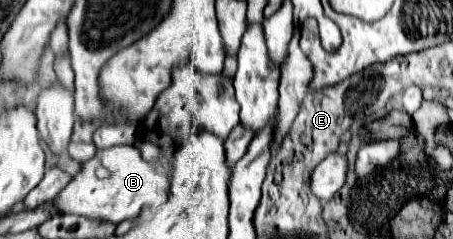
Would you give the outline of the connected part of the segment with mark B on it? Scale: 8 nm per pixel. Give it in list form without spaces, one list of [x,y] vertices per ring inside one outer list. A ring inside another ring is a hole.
[[[133,145],[101,149],[95,157],[83,161],[79,173],[75,173],[71,181],[57,193],[53,199],[55,211],[61,215],[81,215],[101,223],[121,223],[125,219],[133,219],[139,215],[141,207],[155,211],[169,197],[169,157],[171,153],[157,163],[147,163]],[[101,167],[109,171],[109,175],[103,179],[97,177],[97,169]]]

